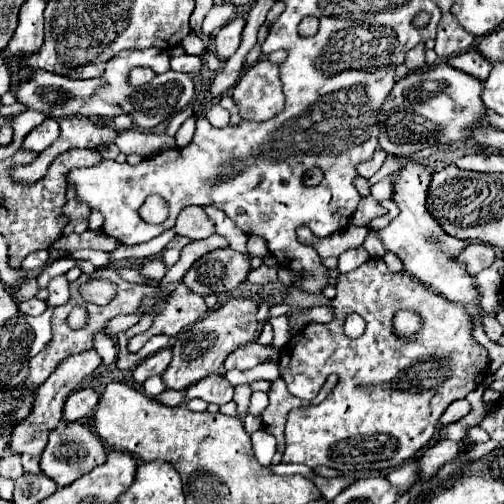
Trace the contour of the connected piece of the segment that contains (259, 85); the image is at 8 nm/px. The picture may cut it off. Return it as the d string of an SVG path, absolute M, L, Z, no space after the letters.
M257 62L247 68L233 88L235 104L245 120L265 122L281 112L285 96L279 80L279 64Z

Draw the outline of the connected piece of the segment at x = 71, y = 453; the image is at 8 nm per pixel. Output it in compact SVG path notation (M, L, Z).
M65 418L49 432L49 444L41 456L41 470L57 482L57 486L69 486L83 474L91 472L95 466L103 464L107 458L105 446L85 424L81 422L67 422Z

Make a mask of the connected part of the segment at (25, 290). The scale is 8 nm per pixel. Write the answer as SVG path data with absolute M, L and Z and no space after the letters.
M35 278L25 280L25 282L23 282L23 288L17 292L17 302L27 300L27 298L33 298L33 296L37 294L37 290L39 290L39 286L37 286L37 280L35 280Z

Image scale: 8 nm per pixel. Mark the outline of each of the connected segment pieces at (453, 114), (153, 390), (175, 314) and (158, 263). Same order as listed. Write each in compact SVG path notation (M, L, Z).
M447 62L409 72L397 80L385 98L385 106L381 106L381 116L377 116L381 124L379 146L391 156L407 158L435 144L465 140L473 128L485 124L485 104L481 102L481 92L481 80L451 68Z
M151 376L149 380L145 380L145 384L141 384L141 388L143 388L145 394L149 394L151 398L155 398L157 394L161 394L165 390L165 384L163 384L161 376Z
M179 284L171 296L165 302L165 308L161 308L155 318L151 328L145 332L145 336L157 336L157 334L167 334L167 336L177 336L183 328L195 324L197 320L207 316L207 306L203 302L203 296L191 292L185 284Z
M159 256L147 260L147 262L143 264L143 268L141 268L141 274L143 274L145 278L153 280L153 282L159 282L159 280L165 276L165 272L167 272L167 266L163 264L163 260L161 260Z

